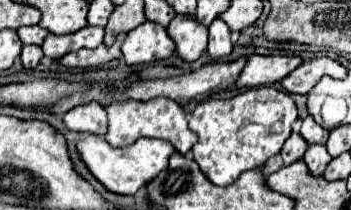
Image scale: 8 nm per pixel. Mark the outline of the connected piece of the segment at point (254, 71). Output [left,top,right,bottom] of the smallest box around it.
[229,55,301,89]

